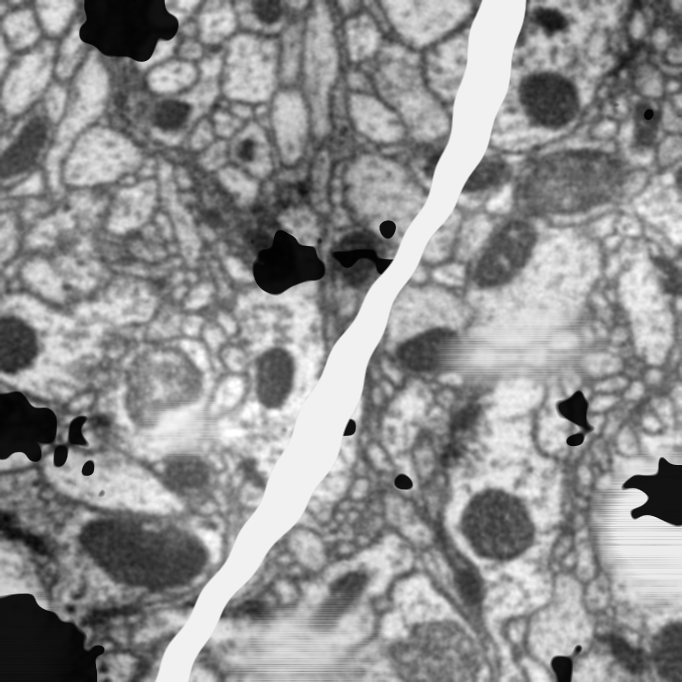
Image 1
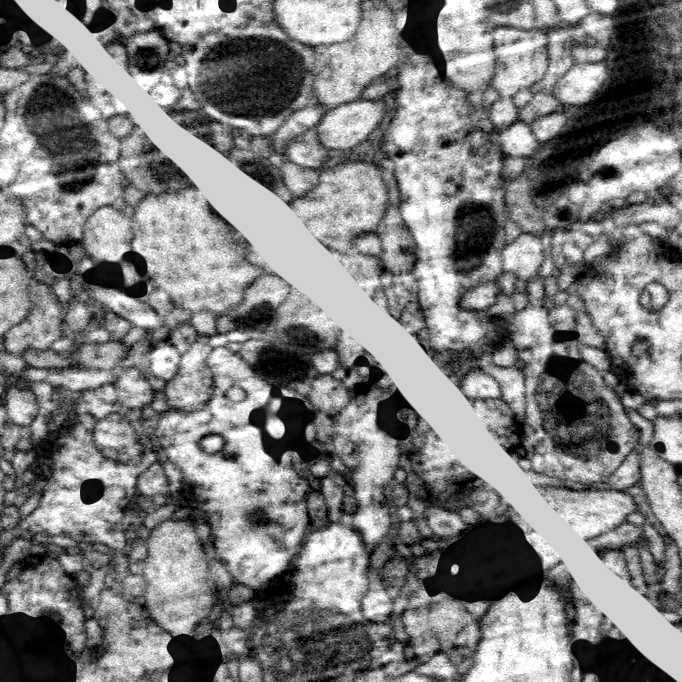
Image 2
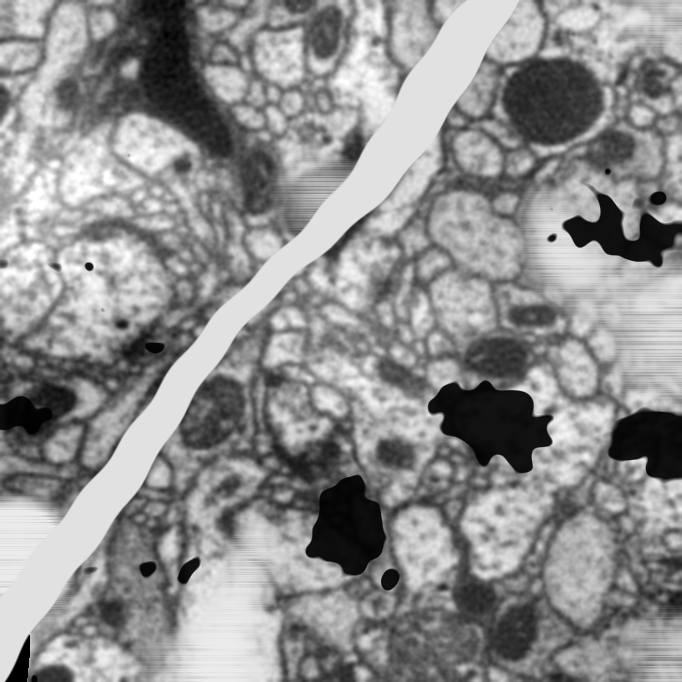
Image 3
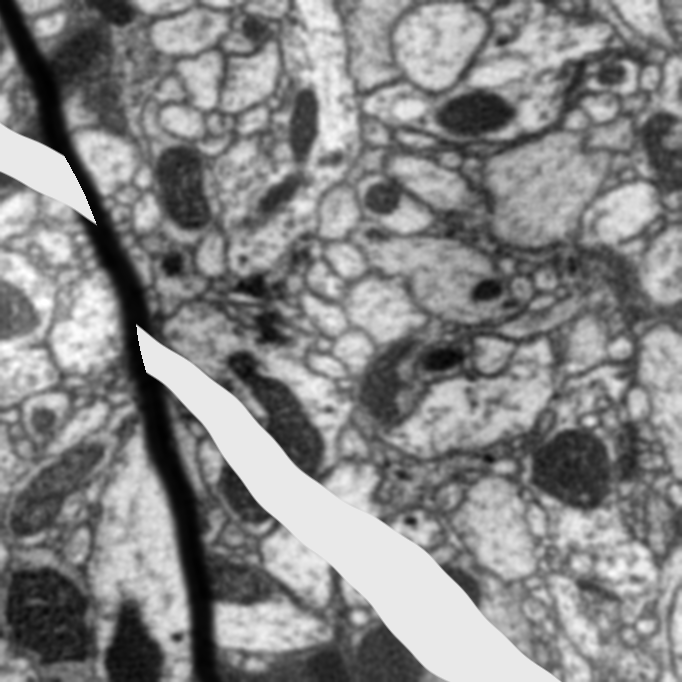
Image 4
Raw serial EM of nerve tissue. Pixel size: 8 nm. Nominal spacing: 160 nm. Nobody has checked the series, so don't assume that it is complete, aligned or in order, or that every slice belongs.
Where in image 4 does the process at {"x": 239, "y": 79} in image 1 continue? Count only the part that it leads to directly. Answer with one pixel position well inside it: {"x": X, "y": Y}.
{"x": 252, "y": 80}

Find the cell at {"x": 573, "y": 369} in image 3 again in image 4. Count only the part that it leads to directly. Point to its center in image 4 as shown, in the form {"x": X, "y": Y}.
{"x": 491, "y": 353}

